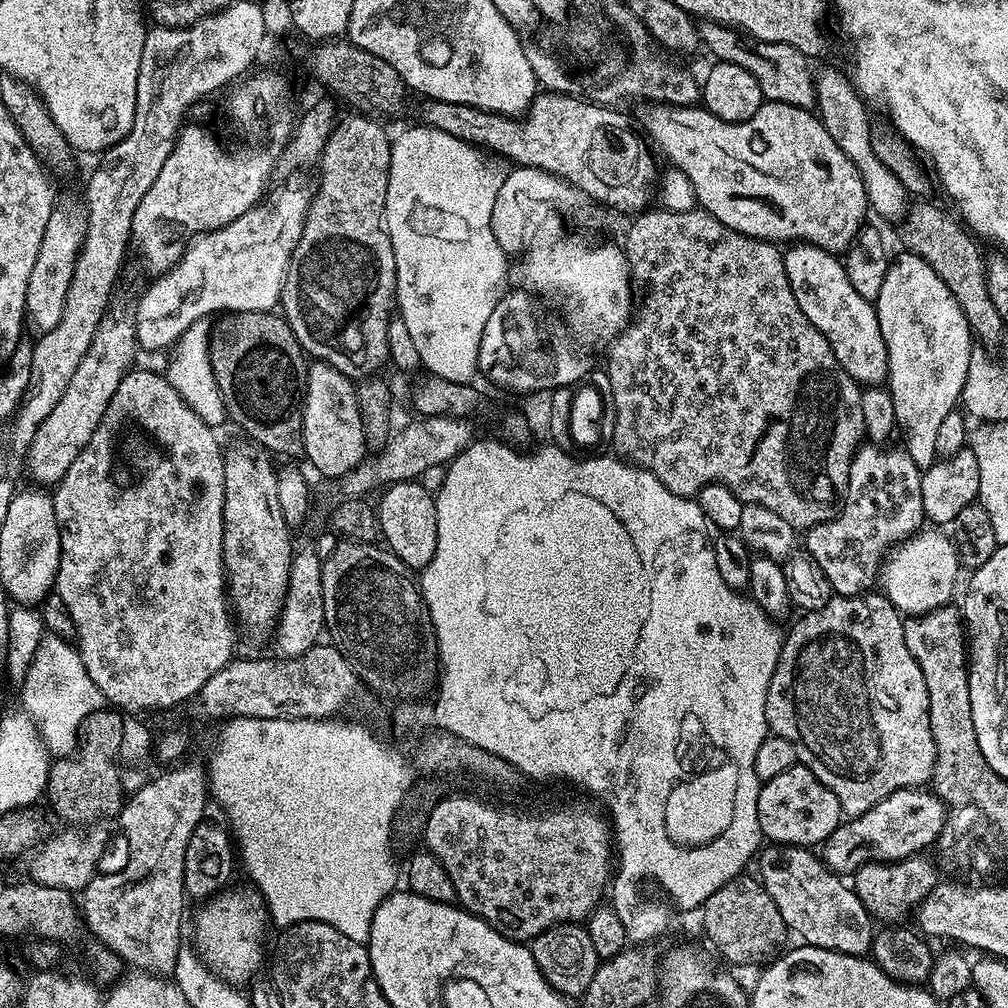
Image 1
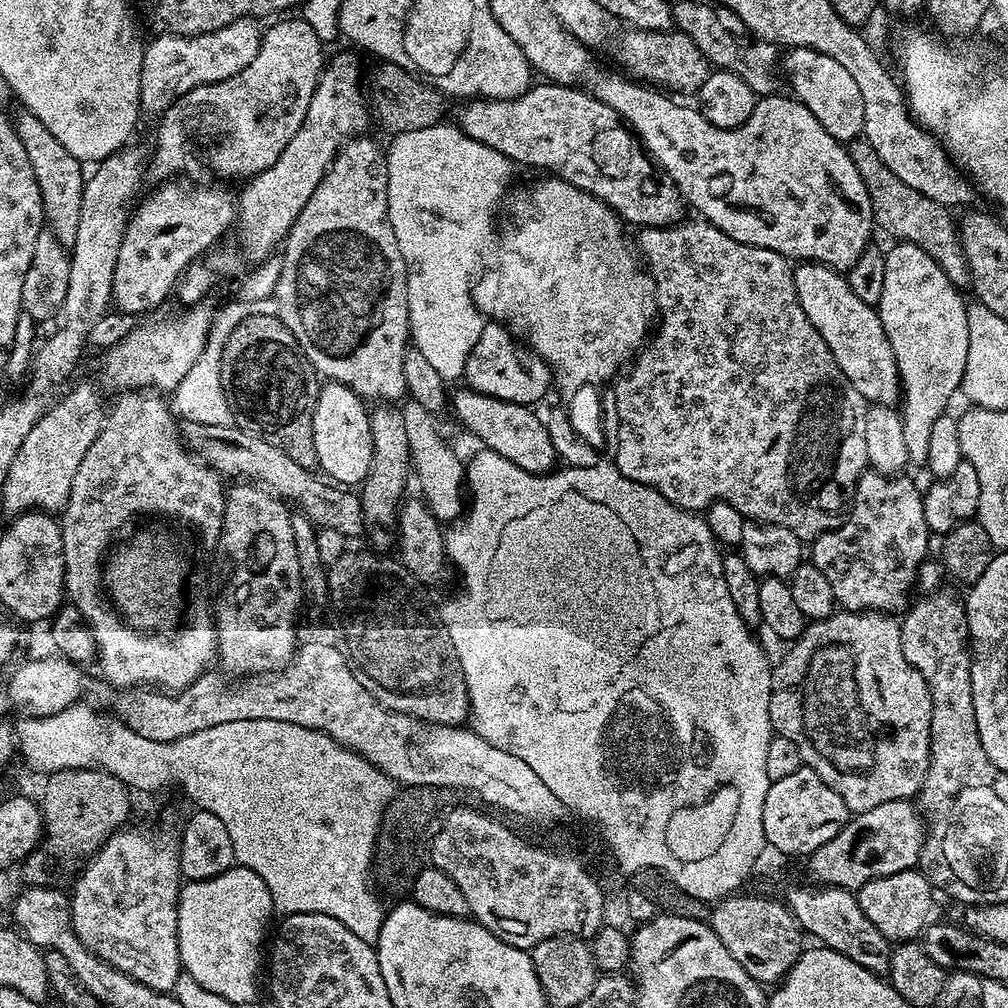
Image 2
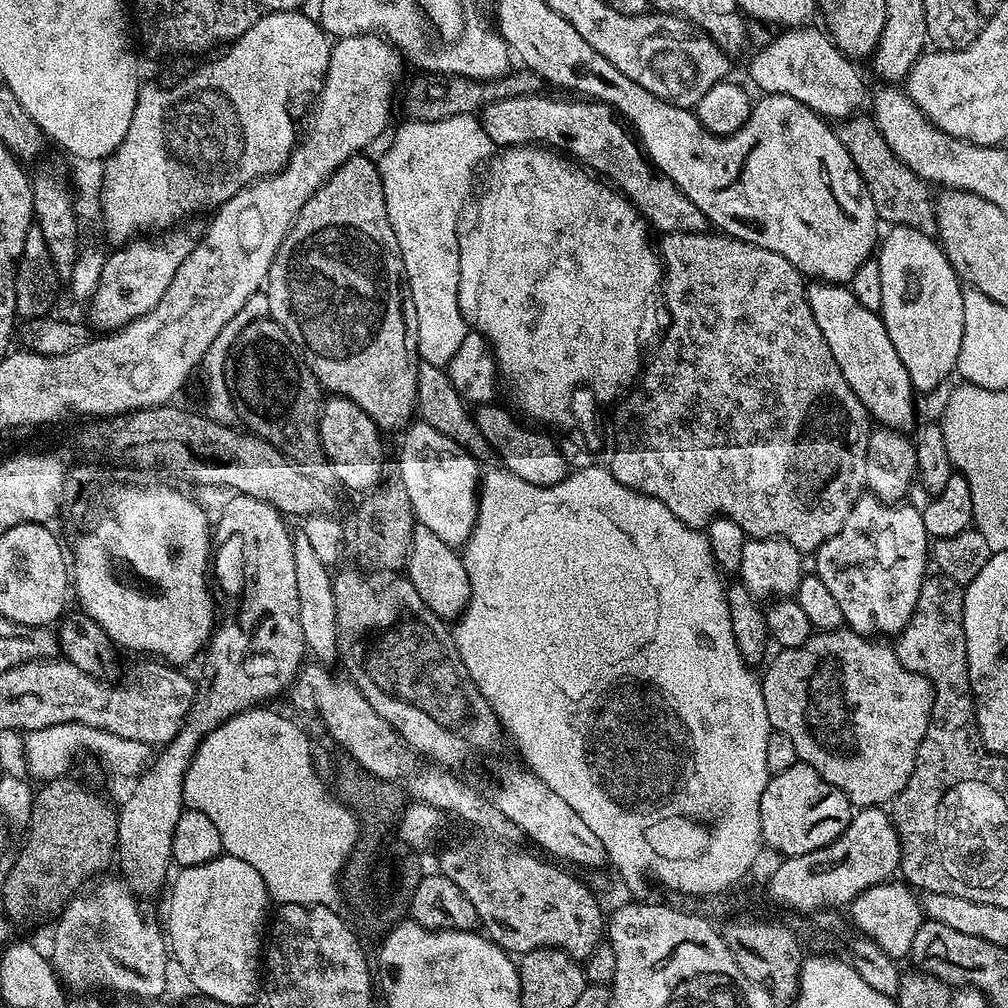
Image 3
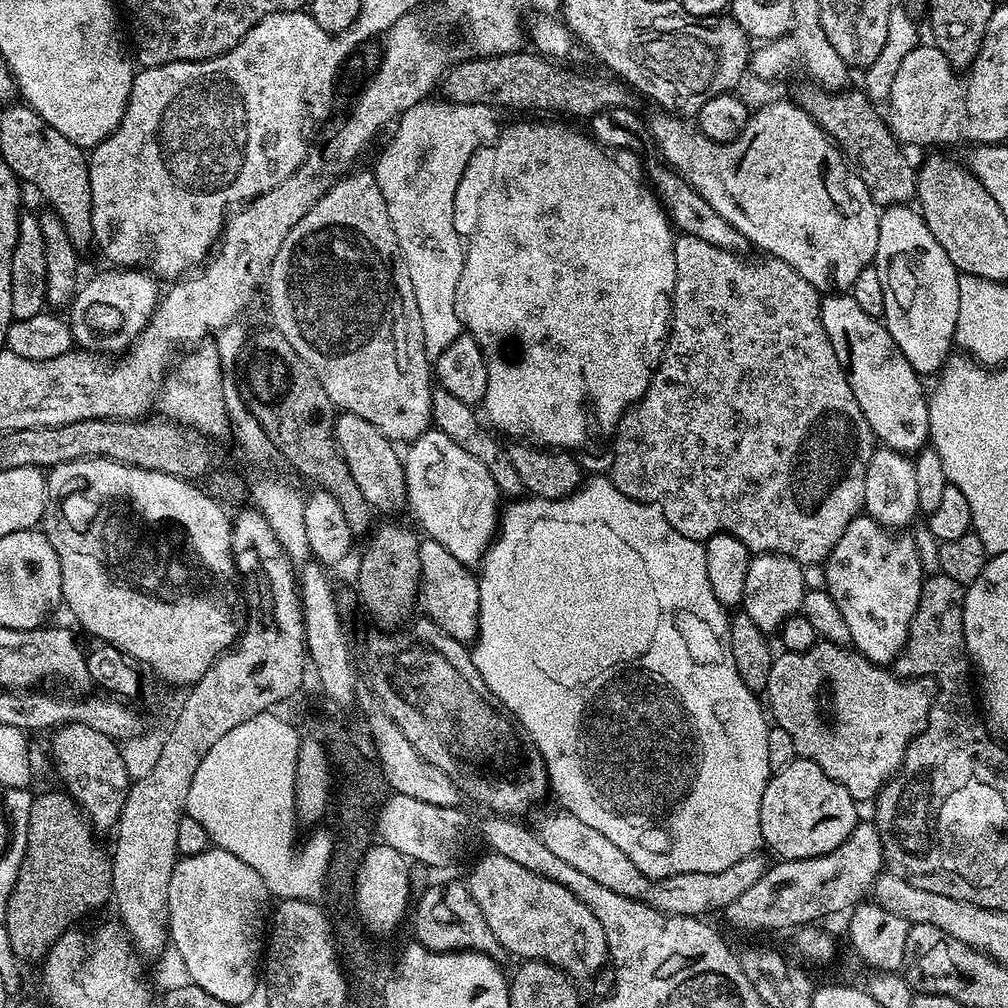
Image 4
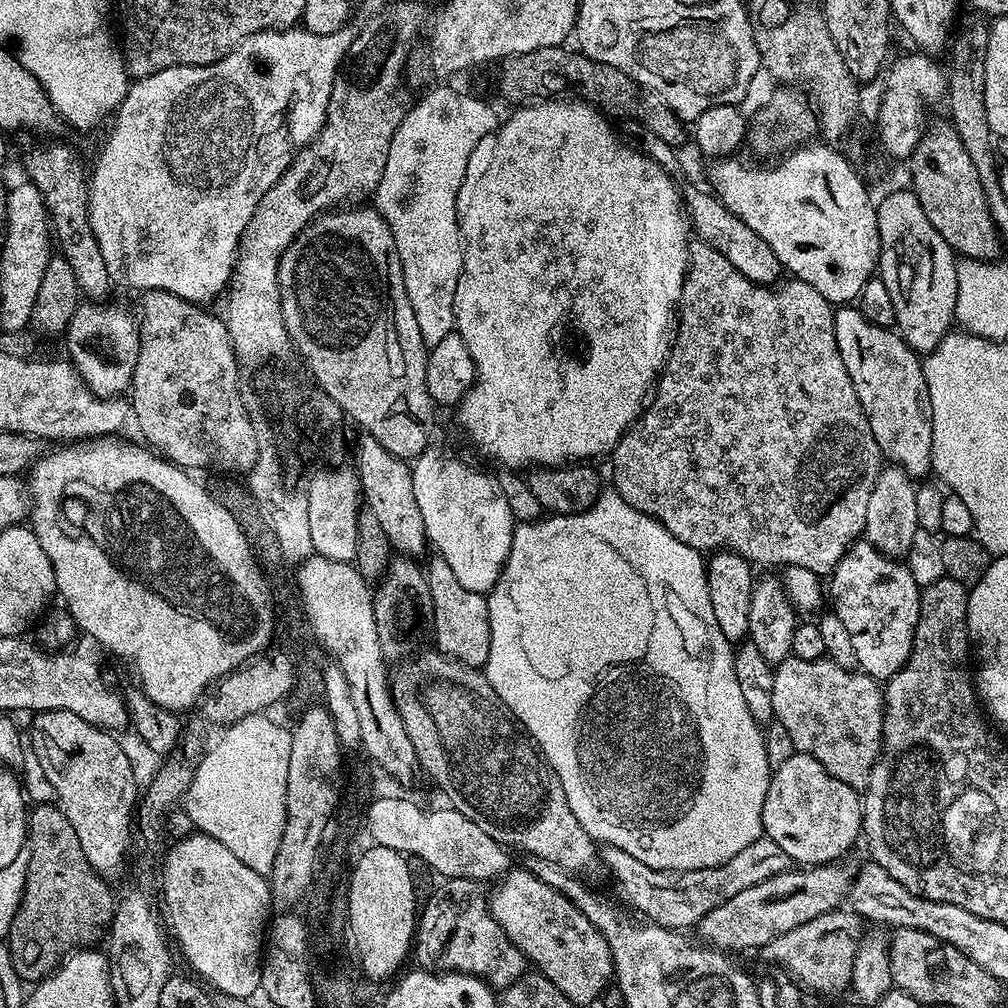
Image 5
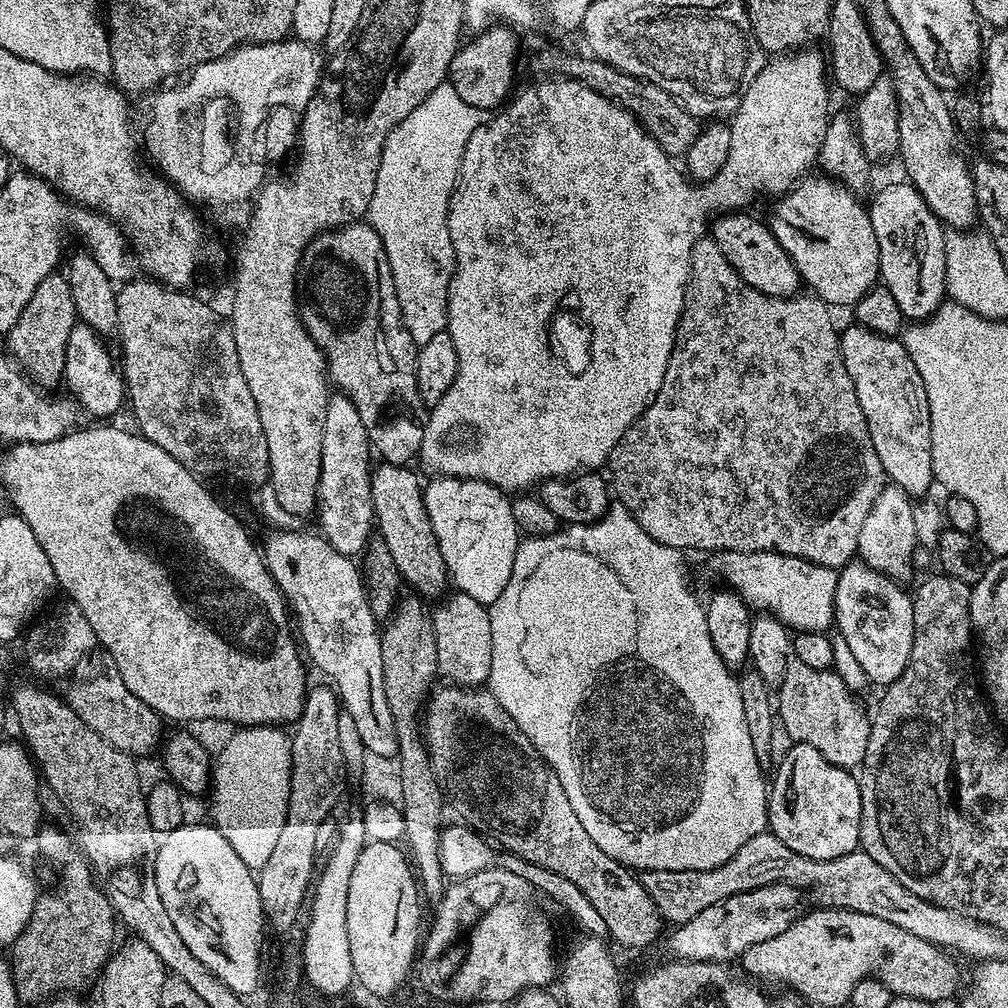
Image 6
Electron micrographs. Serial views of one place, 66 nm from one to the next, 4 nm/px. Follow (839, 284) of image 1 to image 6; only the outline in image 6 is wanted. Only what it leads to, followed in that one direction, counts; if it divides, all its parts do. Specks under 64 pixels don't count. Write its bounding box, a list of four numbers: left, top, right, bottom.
[840,326,934,498]

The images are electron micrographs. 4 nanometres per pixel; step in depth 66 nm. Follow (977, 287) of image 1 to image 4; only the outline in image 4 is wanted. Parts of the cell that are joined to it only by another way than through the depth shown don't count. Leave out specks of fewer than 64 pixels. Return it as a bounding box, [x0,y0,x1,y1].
[790,86,917,206]

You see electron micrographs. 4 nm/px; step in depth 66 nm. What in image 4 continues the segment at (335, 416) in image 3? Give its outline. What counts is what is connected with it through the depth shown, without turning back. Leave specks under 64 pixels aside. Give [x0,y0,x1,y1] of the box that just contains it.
[335,412,408,514]

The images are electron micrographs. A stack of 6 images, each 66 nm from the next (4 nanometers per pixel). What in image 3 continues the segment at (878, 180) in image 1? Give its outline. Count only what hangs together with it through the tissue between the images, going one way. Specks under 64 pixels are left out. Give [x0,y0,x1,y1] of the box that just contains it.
[748,26,864,122]

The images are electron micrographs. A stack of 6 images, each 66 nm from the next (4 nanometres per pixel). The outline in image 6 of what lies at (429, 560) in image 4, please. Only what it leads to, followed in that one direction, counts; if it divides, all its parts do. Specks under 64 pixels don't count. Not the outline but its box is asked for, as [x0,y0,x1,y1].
[431,591,492,686]

